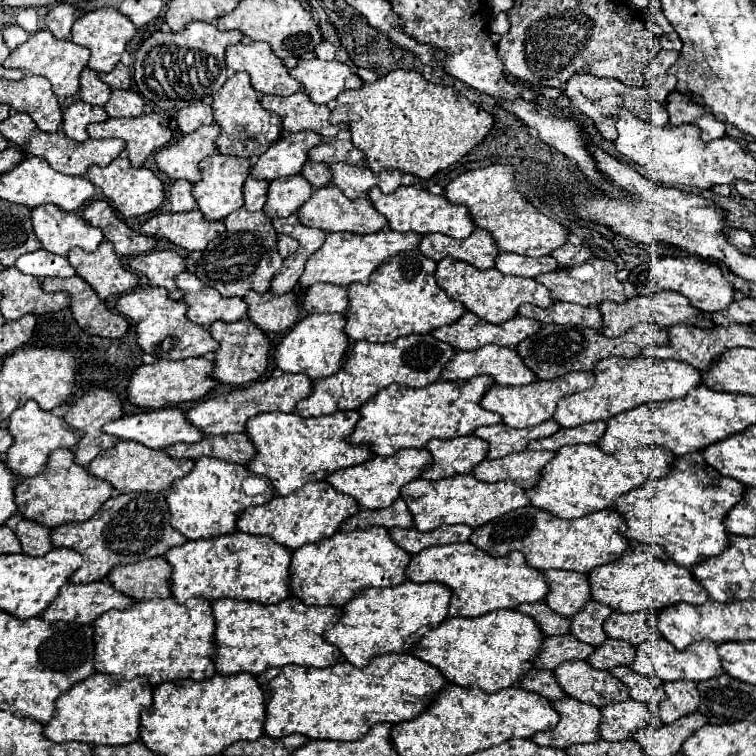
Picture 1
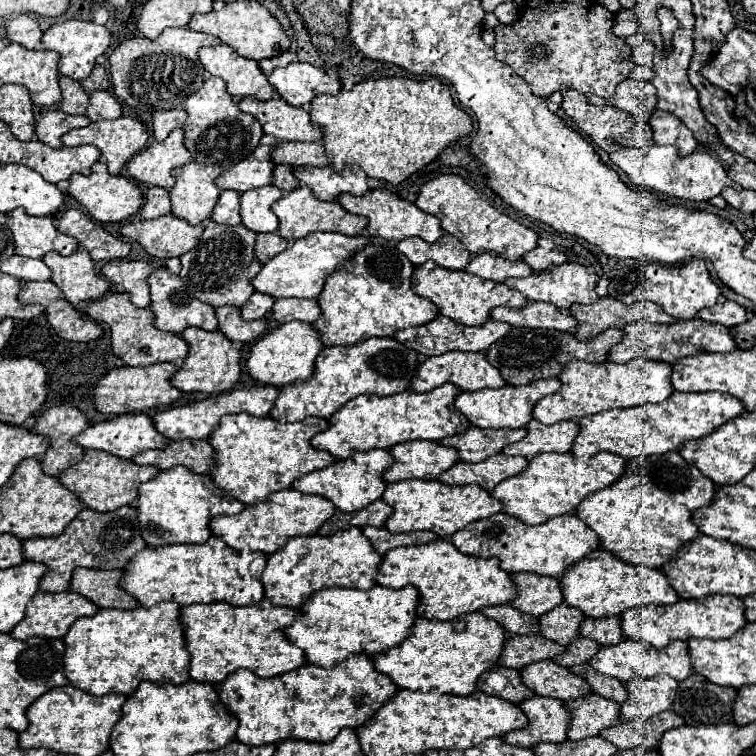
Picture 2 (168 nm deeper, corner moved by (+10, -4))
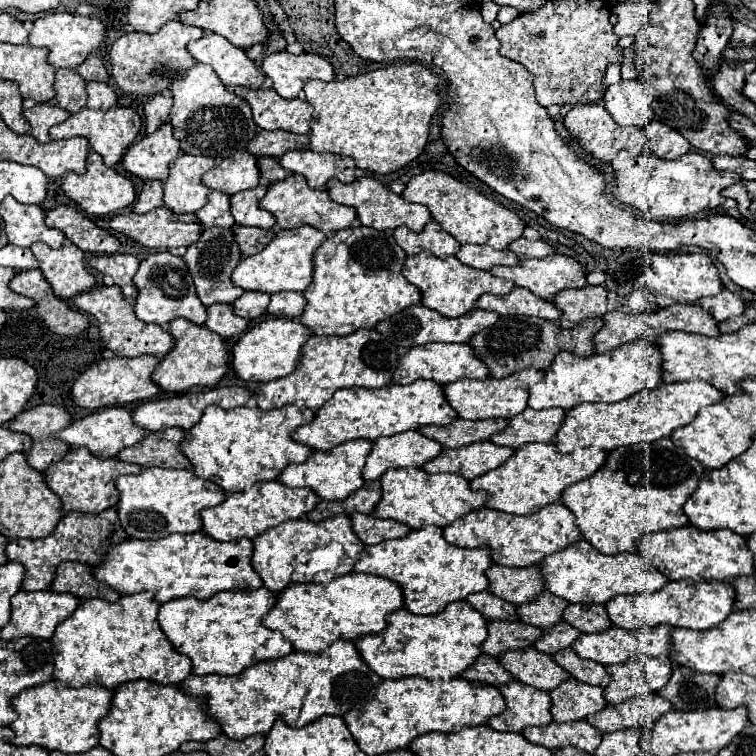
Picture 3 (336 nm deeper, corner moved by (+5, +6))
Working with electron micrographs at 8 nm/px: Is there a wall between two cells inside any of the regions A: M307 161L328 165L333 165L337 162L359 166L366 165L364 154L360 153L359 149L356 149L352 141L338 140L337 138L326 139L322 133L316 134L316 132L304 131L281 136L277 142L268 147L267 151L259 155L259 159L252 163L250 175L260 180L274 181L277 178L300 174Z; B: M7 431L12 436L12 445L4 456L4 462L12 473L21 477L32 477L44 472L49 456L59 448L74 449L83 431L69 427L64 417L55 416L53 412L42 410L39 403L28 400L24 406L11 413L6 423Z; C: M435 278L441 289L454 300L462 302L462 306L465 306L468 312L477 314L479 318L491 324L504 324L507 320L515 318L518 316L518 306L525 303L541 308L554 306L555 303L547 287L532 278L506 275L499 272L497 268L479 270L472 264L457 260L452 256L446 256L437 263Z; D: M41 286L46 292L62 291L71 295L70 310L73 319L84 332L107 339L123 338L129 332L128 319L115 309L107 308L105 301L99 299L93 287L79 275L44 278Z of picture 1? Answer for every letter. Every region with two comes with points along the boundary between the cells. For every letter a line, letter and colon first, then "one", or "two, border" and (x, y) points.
A: two, border (328, 141), (316, 145), (307, 154), (308, 160)
B: one
C: one
D: one

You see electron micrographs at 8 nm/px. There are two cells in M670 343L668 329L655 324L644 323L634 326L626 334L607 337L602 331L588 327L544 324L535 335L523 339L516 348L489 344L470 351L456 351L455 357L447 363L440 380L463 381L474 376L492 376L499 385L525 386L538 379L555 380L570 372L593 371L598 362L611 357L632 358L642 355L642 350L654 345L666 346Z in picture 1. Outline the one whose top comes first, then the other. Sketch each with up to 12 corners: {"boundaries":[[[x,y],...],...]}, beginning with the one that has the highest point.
{"boundaries":[[[644,323],[607,337],[588,327],[544,324],[516,353],[540,380],[593,371],[670,343]],[[516,348],[456,351],[440,380],[492,376],[499,385],[538,380]]]}

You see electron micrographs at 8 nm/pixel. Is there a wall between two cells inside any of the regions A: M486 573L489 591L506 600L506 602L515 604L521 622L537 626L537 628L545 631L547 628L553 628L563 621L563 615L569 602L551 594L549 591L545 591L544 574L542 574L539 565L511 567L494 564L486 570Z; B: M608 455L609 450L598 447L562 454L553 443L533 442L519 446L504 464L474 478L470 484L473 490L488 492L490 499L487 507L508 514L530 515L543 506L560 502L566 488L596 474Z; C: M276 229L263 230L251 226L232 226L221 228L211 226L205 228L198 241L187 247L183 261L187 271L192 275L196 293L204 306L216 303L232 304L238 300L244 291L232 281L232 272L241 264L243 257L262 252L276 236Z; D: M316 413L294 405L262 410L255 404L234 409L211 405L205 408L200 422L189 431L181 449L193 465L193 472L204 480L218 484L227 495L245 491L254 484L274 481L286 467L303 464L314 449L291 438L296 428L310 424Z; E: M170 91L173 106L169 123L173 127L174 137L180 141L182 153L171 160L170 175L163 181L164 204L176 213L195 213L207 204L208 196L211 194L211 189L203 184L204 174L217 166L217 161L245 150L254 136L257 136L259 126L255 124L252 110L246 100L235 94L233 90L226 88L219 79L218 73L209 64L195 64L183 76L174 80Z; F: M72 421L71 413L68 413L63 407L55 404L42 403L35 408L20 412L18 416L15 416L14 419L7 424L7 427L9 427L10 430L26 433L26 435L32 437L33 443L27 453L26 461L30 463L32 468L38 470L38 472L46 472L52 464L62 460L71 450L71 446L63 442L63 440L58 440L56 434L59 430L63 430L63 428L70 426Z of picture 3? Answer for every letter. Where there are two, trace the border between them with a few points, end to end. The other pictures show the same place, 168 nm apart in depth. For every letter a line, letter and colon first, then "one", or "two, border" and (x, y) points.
A: two, border (544, 591), (532, 602), (517, 606)
B: one
C: two, border (235, 226), (233, 232), (243, 256)
D: one
E: two, border (182, 152), (209, 155), (217, 160)
F: one

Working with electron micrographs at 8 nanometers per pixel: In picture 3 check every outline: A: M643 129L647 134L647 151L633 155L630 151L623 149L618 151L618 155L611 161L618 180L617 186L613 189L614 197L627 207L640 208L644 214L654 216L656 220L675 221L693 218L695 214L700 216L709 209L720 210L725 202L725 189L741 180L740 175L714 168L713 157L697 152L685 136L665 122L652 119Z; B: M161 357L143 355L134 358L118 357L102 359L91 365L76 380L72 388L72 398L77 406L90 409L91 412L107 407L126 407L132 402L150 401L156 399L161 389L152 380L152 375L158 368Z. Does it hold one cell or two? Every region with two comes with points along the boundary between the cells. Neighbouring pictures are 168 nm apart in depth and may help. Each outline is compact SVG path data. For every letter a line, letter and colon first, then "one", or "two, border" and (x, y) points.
A: two, border (693, 149), (673, 159), (663, 159), (651, 151), (647, 151)
B: one

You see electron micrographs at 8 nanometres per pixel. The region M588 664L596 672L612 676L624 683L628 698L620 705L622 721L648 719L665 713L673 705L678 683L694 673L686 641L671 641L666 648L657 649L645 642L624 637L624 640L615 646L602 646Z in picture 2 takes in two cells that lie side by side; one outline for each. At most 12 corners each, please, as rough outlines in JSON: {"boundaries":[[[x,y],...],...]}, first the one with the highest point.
{"boundaries":[[[624,637],[588,664],[621,683],[694,673],[686,641],[657,649]],[[668,675],[628,680],[622,721],[648,719],[673,705]]]}

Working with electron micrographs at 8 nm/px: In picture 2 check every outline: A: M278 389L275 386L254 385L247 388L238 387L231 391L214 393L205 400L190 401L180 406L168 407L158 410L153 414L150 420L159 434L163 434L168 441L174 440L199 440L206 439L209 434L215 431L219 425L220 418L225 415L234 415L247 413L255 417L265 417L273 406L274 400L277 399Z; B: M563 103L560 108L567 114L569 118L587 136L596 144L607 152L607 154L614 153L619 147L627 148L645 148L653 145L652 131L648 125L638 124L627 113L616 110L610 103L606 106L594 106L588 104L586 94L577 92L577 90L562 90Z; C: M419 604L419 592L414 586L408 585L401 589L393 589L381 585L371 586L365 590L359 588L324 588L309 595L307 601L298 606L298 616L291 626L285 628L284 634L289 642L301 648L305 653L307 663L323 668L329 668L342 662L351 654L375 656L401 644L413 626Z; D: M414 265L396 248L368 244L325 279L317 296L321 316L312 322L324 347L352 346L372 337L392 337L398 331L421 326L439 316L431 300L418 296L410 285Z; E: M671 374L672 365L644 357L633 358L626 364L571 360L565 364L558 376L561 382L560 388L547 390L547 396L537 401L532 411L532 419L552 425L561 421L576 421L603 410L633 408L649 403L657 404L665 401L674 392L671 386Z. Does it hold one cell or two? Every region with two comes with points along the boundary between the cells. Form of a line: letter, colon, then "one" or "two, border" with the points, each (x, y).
A: one
B: one
C: one
D: one
E: one

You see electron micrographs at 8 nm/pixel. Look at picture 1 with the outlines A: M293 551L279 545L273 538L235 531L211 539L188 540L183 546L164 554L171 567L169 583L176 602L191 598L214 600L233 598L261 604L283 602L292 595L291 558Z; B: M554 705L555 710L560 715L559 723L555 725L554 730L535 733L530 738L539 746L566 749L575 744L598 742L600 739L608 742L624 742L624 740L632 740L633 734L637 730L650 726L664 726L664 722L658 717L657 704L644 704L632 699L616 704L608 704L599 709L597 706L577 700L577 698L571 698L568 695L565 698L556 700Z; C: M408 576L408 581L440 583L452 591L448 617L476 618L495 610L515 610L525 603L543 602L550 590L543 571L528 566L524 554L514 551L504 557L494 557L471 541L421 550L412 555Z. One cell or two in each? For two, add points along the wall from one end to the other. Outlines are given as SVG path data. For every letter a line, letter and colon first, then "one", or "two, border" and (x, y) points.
A: one
B: two, border (600, 709), (602, 714), (599, 723), (600, 738)
C: one

